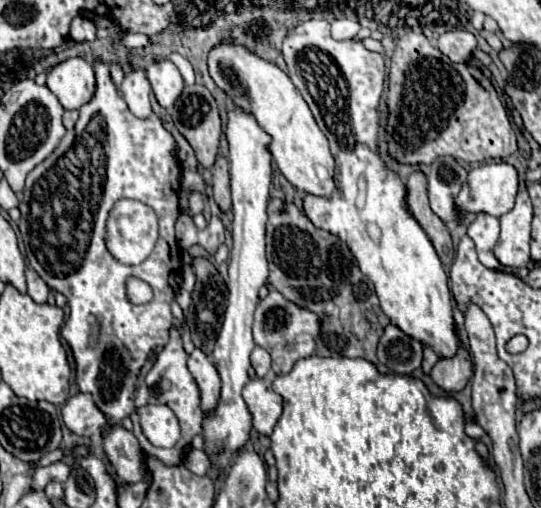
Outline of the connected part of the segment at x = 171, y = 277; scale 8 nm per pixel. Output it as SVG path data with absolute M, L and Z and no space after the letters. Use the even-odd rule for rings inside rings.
M95 62L95 76L97 76L97 90L95 90L95 98L83 106L83 110L79 110L79 120L75 124L75 140L71 142L71 146L67 148L67 142L61 144L61 148L57 148L49 158L45 158L45 162L41 162L29 176L27 176L27 184L25 184L25 190L23 190L23 200L19 204L19 210L21 210L21 220L19 220L19 232L21 232L21 238L23 238L23 244L25 244L25 254L27 254L27 260L29 260L29 266L39 274L39 278L53 290L61 292L67 302L69 302L69 318L67 322L63 324L61 328L61 336L65 338L65 342L69 344L71 352L73 352L73 358L75 358L75 366L77 366L77 386L81 392L85 394L91 394L93 396L93 402L95 406L105 414L107 418L107 426L103 428L103 432L109 432L113 430L115 426L121 424L123 418L135 414L135 404L133 404L133 392L135 392L135 382L139 378L139 372L143 368L143 364L147 362L151 350L155 350L157 344L167 344L169 342L169 328L173 326L173 314L171 314L171 302L175 300L177 296L177 290L179 290L179 282L181 282L181 250L179 250L179 244L177 244L177 238L175 238L175 222L181 214L179 210L179 176L181 176L181 168L179 168L179 162L177 162L177 148L175 148L175 140L173 136L163 128L161 120L153 114L151 118L147 120L139 120L131 114L131 110L127 108L125 100L119 96L115 84L111 82L109 78L109 68L107 64L103 62ZM123 198L131 198L131 200L139 200L147 206L151 206L155 212L157 212L157 218L159 218L159 240L157 240L157 248L151 252L151 256L147 260L143 260L141 264L137 266L127 266L127 264L121 264L119 260L115 260L111 256L111 252L107 250L105 246L105 232L107 232L107 218L109 218L109 212L113 210L115 202L117 200L123 200ZM129 278L139 278L143 282L147 282L151 288L153 288L153 300L147 302L147 304L133 304L129 302L127 298L127 280Z

